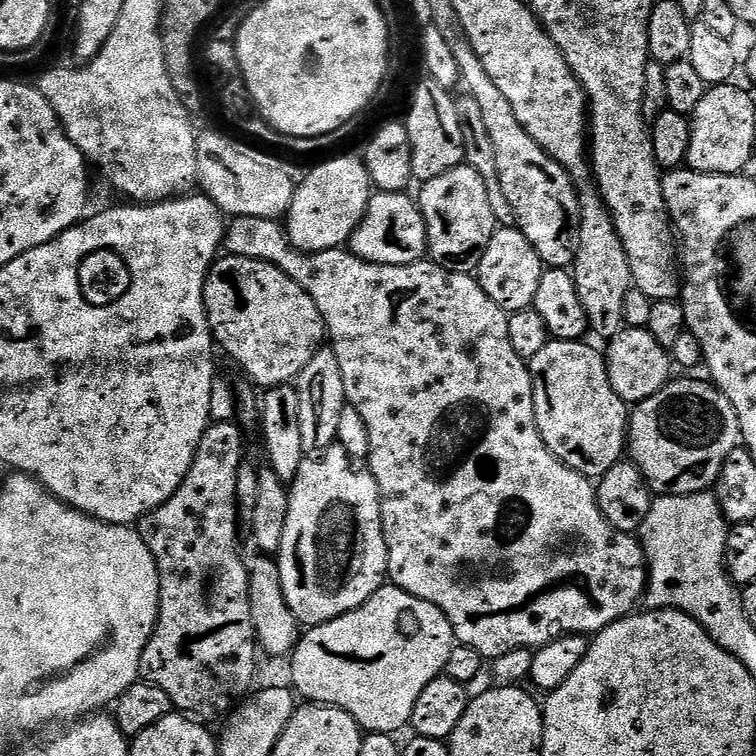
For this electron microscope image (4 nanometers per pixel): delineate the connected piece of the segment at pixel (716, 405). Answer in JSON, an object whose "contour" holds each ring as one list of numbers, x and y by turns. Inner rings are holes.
{"contour":[[678,380,670,382,661,392,655,392,650,398,635,405,628,430,631,463,640,469,653,493,662,496,685,496,709,491,719,480,730,454,742,440,738,414,730,398,723,396,719,388,711,383]]}

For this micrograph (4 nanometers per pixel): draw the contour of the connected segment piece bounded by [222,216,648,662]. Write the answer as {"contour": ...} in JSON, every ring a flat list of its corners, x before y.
{"contour":[[235,217,227,225,223,251,229,256,254,258,258,262,270,262,278,266,290,278,298,282,314,298,324,319,330,350,338,358,342,370,343,393,347,403,356,407,364,428,368,431,368,444,372,453,367,467,380,488,380,517,388,547,387,579,397,588,414,594,414,598,430,602,442,610,450,622,453,637,463,647,472,648,485,661,491,662,519,648,545,648,563,636,591,637,606,626,618,622,623,616,637,611,636,603,645,599,648,590,648,558,644,555,643,543,631,532,620,532,604,517,600,508,598,488,589,477,575,472,563,464,546,446,536,425,536,407,529,365,514,350,508,333,509,313,499,308,482,290,475,275,452,272,433,264,431,259,419,260,406,266,371,264,358,258,343,247,303,252,295,248,288,237,287,227,280,220,270,218]]}

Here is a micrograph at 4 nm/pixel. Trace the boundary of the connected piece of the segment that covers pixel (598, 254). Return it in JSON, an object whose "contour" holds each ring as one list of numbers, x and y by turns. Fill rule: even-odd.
{"contour":[[595,187,580,192,580,234,574,261,576,289,586,310,589,329,600,336,617,336,625,327,624,307,628,304,628,291,633,291,632,267,624,253,622,242,612,223,612,215]]}

